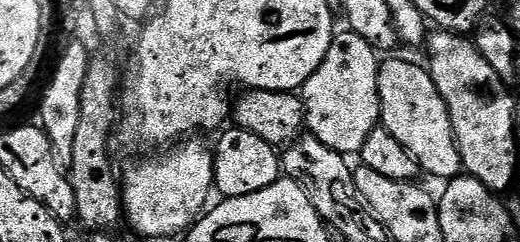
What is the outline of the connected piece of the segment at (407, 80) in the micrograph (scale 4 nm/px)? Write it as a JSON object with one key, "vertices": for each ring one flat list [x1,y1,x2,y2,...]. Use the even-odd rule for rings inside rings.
{"vertices":[[387,57,379,64,379,114,381,126,389,129,405,149,419,162,420,172,436,175,442,181,450,181,463,171,459,156,459,144,455,142,455,130,445,97,437,93,433,77,426,66,414,67,403,59]]}

